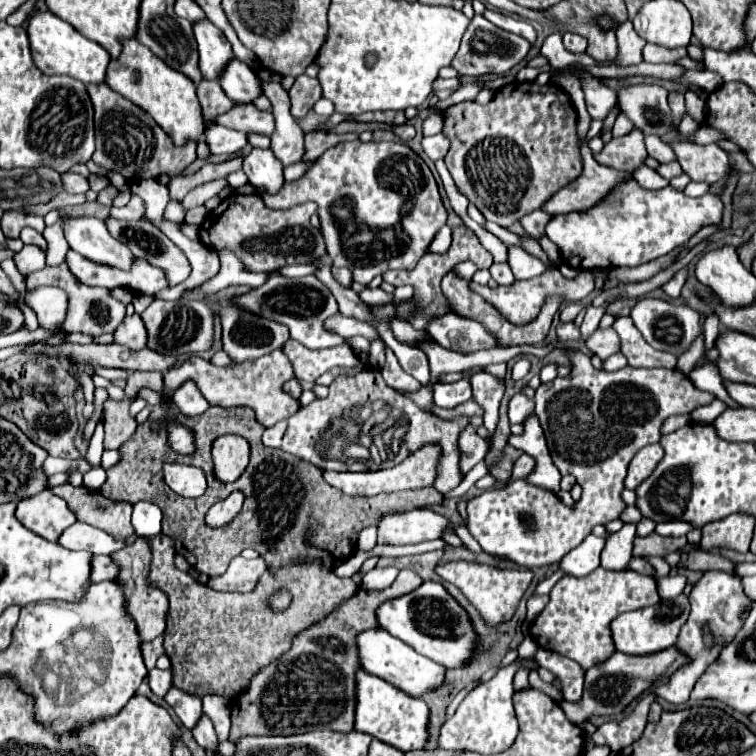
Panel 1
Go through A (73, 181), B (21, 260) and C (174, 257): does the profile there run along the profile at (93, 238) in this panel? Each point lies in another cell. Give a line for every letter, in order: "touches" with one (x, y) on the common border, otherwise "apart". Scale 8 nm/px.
A: apart
B: apart
C: touches (119, 240)

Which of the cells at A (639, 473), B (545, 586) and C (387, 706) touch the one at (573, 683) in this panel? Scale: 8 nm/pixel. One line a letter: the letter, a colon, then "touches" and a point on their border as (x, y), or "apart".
A: apart
B: apart
C: apart

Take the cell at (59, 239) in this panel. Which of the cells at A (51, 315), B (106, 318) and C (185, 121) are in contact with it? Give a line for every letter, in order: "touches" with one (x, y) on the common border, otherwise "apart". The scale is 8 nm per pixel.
A: apart
B: touches (56, 265)
C: apart

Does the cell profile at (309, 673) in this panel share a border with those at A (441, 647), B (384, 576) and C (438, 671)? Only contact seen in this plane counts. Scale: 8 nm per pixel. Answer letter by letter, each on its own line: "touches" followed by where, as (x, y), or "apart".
A: touches (392, 599)
B: touches (381, 588)
C: touches (357, 646)

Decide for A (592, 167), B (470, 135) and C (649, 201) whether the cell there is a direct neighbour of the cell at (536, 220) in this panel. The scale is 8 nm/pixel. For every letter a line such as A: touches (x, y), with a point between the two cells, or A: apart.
A: touches (546, 212)
B: touches (529, 212)
C: touches (546, 225)

